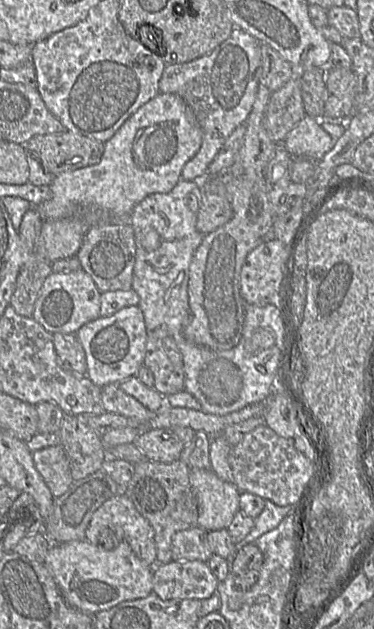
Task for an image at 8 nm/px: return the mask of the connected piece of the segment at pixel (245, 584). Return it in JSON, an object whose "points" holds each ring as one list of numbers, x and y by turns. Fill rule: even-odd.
{"points":[[254,543,238,549,231,568,236,587,242,591,249,590,258,580,262,563,263,554]]}

